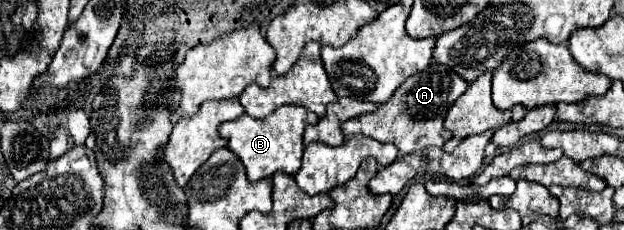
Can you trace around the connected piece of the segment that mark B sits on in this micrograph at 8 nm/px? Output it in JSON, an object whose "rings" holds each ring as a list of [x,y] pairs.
{"rings":[[[287,105],[273,111],[267,119],[241,115],[235,121],[225,121],[219,127],[219,135],[229,141],[227,147],[243,161],[249,181],[259,181],[263,177],[271,177],[275,171],[285,171],[289,175],[297,173],[303,155],[303,131],[307,125],[318,121],[317,115],[310,110]]]}

